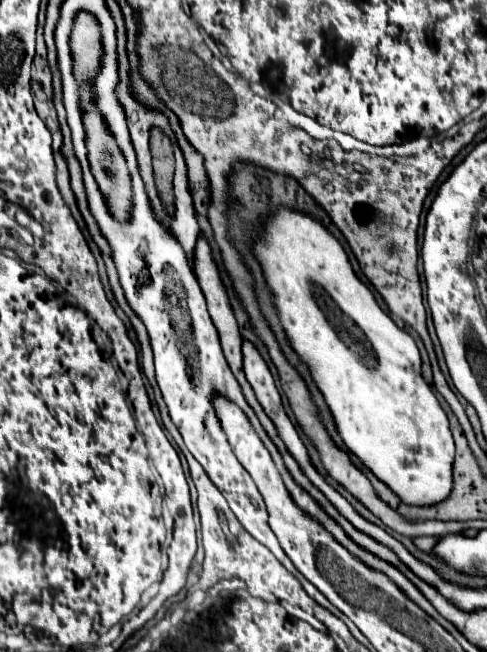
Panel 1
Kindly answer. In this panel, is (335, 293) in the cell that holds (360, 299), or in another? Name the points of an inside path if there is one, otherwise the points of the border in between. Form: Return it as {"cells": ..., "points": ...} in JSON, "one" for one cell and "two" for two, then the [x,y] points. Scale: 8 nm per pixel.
{"cells":"one","points":[[348,299]]}

